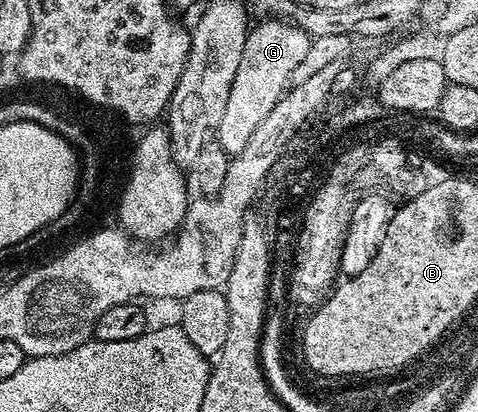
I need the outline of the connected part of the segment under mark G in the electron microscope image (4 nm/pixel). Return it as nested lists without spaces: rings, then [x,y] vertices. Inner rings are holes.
[[[281,18],[263,19],[255,28],[253,25],[247,31],[244,54],[240,54],[240,66],[236,66],[236,78],[232,78],[232,90],[229,91],[228,102],[224,105],[224,118],[220,118],[220,126],[216,133],[218,143],[227,153],[233,154],[244,150],[244,146],[248,146],[248,138],[252,138],[260,122],[268,118],[272,108],[280,102],[286,89],[290,87],[296,66],[300,66],[300,62],[308,58],[308,46],[311,39],[311,36],[304,30],[300,30],[294,24]]]

